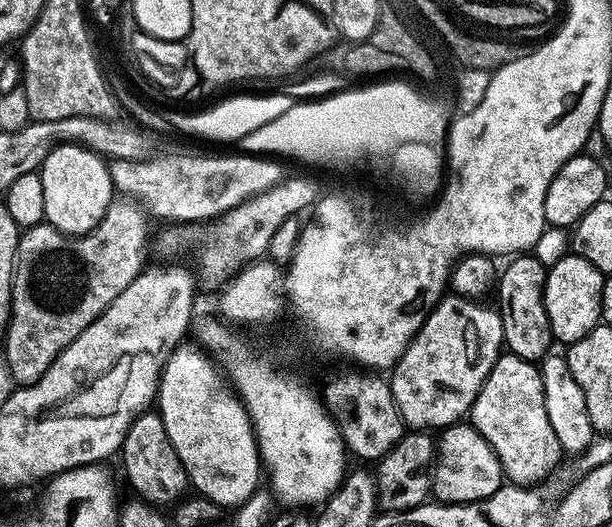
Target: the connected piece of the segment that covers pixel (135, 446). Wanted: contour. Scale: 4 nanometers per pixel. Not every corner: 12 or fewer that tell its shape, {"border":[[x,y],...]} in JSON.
{"border":[[148,409],[123,438],[123,471],[152,505],[189,480],[165,425]]}

